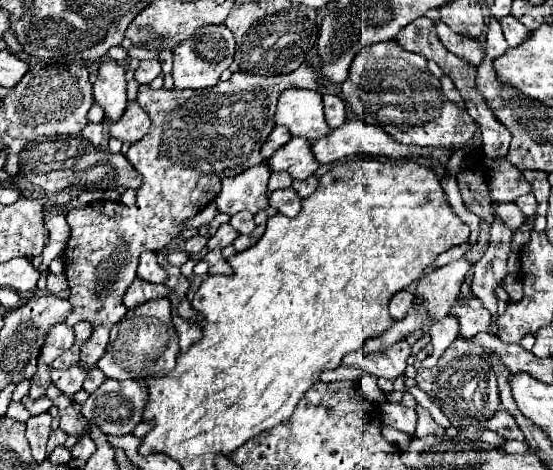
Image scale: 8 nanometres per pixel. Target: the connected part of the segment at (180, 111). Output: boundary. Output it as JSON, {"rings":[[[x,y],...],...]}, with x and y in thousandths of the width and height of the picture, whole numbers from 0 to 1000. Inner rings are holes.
{"rings":[[[548,134],[537,151],[512,160],[454,160],[429,151],[410,177],[392,177],[367,194],[302,194],[302,189],[273,189],[259,181],[251,189],[251,223],[273,249],[273,274],[259,300],[237,309],[230,338],[248,364],[259,372],[259,398],[248,406],[248,428],[237,440],[226,440],[212,428],[175,428],[154,440],[136,440],[121,449],[121,474],[128,483],[128,504],[114,534],[118,585],[125,598],[125,636],[136,645],[132,666],[121,674],[121,691],[136,691],[136,683],[161,683],[168,691],[165,721],[154,730],[146,747],[150,781],[165,785],[190,755],[190,738],[197,730],[197,704],[208,687],[215,687],[230,653],[222,653],[222,619],[248,589],[251,543],[266,534],[288,534],[306,521],[327,496],[327,479],[353,462],[367,440],[374,440],[389,415],[400,406],[400,381],[421,377],[450,355],[461,355],[476,343],[472,313],[497,274],[497,228],[501,211],[515,189],[559,189],[577,194],[580,160],[559,134]]]}

